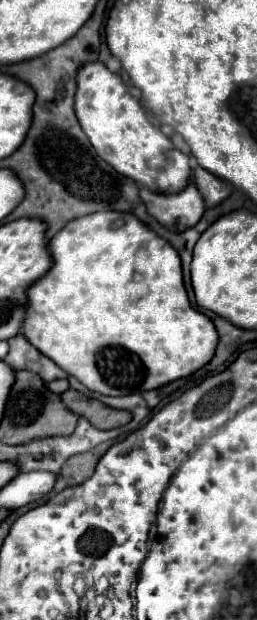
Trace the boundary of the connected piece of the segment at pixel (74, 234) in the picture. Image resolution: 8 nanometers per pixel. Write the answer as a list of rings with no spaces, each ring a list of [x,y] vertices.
[[[96,212],[96,214],[88,214],[88,216],[80,216],[72,222],[68,222],[52,240],[50,240],[50,252],[54,258],[54,266],[48,270],[46,276],[42,276],[36,284],[32,284],[28,288],[28,314],[22,326],[24,336],[28,336],[28,340],[46,356],[50,356],[56,364],[60,364],[60,368],[64,368],[66,372],[70,372],[70,376],[76,376],[88,390],[100,392],[100,394],[108,394],[108,396],[126,396],[126,394],[140,394],[146,390],[154,390],[160,386],[166,386],[174,380],[186,378],[190,374],[194,374],[198,368],[206,366],[216,352],[216,344],[218,344],[218,332],[214,322],[202,314],[196,312],[188,300],[186,288],[184,288],[184,280],[182,280],[182,266],[180,266],[180,256],[178,252],[172,248],[172,244],[168,240],[164,240],[162,236],[158,236],[154,230],[150,230],[144,222],[140,222],[134,214],[130,212]]]

